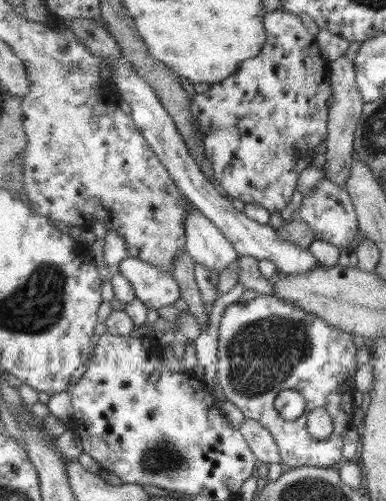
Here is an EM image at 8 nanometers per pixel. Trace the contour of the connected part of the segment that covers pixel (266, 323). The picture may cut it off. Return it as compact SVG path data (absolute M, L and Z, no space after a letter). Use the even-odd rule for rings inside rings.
M255 295L249 301L236 300L227 305L219 319L217 330L217 362L215 373L217 385L224 397L242 412L243 417L257 421L271 434L280 456L280 465L286 468L302 466L337 467L342 461L342 431L356 426L358 410L352 403L354 388L355 346L352 335L332 328L327 323L302 308L278 299L276 296ZM283 389L297 391L304 398L304 415L314 408L324 408L332 419L332 435L320 442L312 439L306 431L306 418L286 420L276 413L273 399Z

